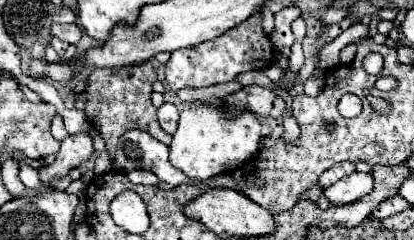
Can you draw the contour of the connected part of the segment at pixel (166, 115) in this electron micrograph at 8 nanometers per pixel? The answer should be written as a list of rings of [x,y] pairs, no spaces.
[[[162,103],[162,107],[158,107],[156,111],[158,115],[158,123],[166,133],[174,133],[176,131],[176,123],[178,123],[178,109],[172,103]]]

